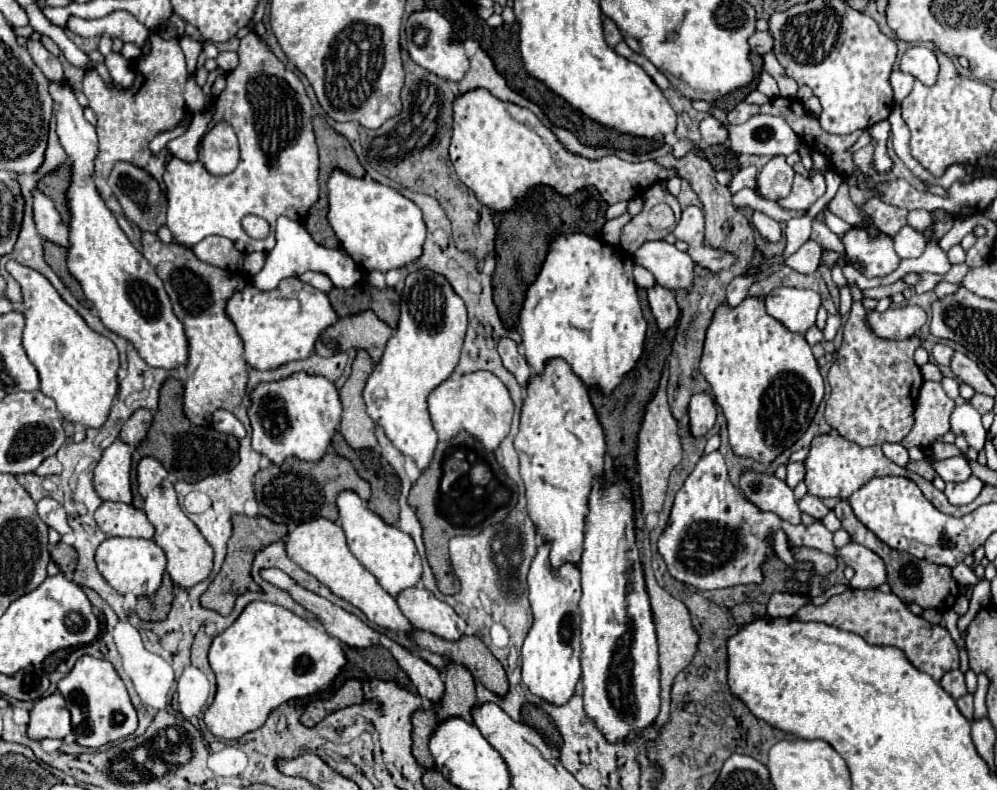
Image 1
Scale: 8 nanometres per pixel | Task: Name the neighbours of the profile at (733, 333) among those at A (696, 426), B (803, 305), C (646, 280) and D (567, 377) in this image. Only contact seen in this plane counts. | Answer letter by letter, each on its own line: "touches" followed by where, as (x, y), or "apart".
A: touches (714, 399)
B: touches (779, 320)
C: apart
D: apart

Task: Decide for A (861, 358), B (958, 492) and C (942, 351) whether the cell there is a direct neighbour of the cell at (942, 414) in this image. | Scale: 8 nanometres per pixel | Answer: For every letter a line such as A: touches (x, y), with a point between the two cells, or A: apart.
A: touches (914, 411)
B: apart
C: apart

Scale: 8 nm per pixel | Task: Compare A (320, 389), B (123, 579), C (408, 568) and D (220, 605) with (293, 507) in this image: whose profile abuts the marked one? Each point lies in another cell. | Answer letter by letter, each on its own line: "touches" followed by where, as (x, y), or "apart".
A: touches (299, 458)
B: apart
C: touches (338, 495)
D: touches (274, 521)

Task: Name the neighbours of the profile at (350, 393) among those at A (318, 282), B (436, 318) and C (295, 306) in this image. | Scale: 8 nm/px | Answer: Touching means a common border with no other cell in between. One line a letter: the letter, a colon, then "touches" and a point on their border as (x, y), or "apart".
A: apart
B: touches (363, 398)
C: apart

